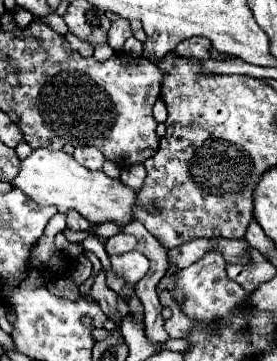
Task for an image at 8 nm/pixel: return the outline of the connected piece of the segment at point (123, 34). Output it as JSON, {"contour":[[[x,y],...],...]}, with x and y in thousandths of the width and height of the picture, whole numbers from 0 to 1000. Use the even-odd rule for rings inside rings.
{"contour":[[[430,47],[422,58],[408,58],[408,64],[401,64],[386,119],[394,119],[415,141],[437,141],[437,130],[444,130],[444,119],[451,119],[451,108],[458,108],[458,102],[473,102],[473,97],[480,97],[480,91],[473,91],[466,58],[458,58],[458,53],[444,53],[444,47]]]}

